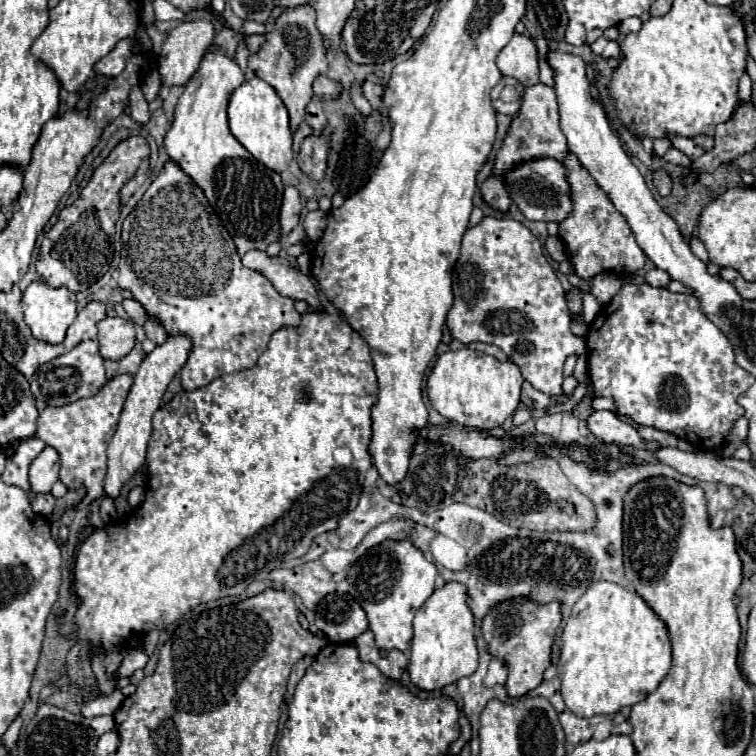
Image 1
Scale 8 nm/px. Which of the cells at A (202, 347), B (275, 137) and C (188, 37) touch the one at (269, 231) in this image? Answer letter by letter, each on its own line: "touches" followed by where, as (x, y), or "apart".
A: touches (208, 204)
B: touches (238, 140)
C: touches (198, 67)

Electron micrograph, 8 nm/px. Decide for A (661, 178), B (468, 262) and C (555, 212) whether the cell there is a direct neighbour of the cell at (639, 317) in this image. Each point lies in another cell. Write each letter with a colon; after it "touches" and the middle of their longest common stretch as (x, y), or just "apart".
A: apart
B: touches (585, 345)
C: apart

